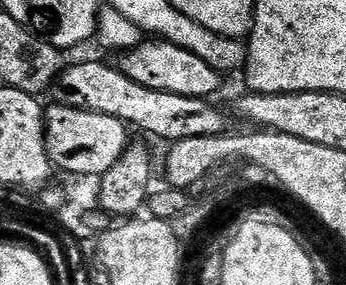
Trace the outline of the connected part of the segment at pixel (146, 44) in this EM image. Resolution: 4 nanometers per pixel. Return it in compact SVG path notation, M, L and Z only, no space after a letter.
M149 38L129 51L122 51L115 66L131 82L139 82L139 86L147 86L147 90L163 90L163 94L183 94L183 98L199 98L209 100L221 88L222 73L215 71L203 58L191 54L191 50L183 50L171 42L160 38Z

